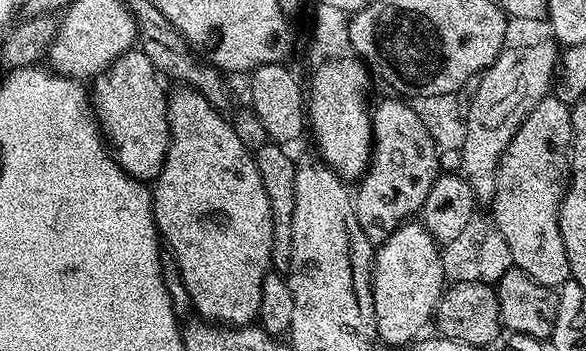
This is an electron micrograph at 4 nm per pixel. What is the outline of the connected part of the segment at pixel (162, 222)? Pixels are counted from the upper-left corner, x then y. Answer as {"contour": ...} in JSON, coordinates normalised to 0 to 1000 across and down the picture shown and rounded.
{"contour":[[[314,248],[290,268],[287,293],[288,416],[275,496],[259,519],[261,632],[268,641],[273,684],[299,726],[299,749],[309,775],[309,803],[319,818],[319,840],[326,840],[334,900],[358,920],[410,932],[430,926],[442,906],[442,875],[449,852],[449,795],[462,775],[462,704],[466,701],[466,627],[462,624],[462,578],[456,567],[456,544],[449,533],[449,510],[442,499],[439,450],[422,419],[415,419],[399,353],[375,325],[377,316],[358,293],[340,262]]]}

